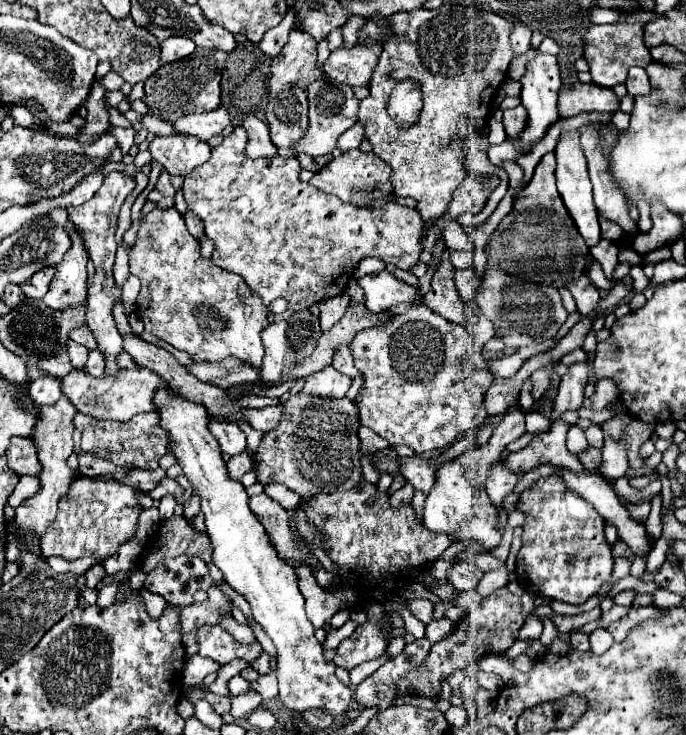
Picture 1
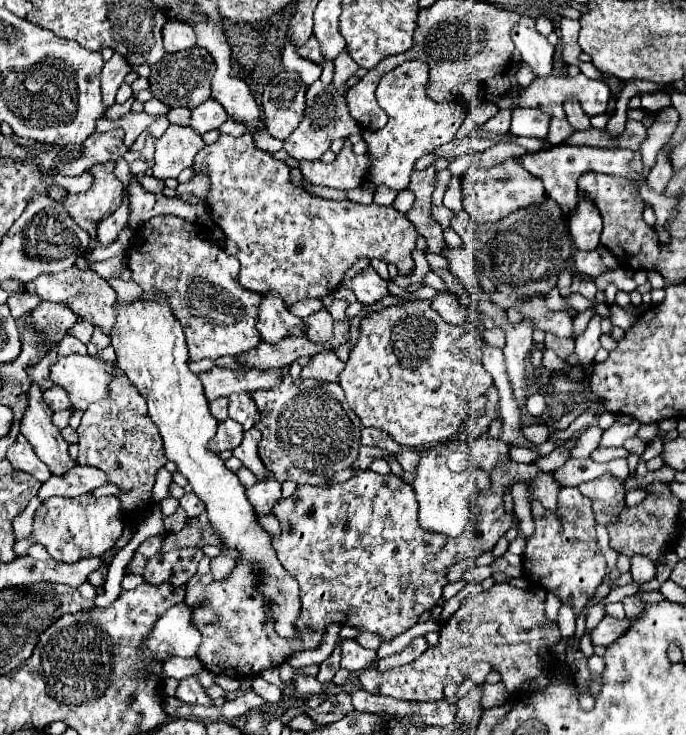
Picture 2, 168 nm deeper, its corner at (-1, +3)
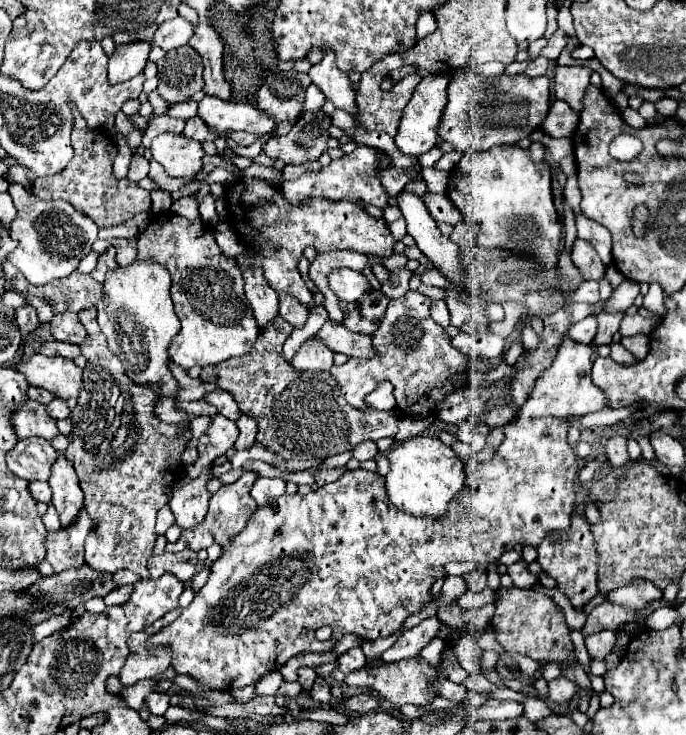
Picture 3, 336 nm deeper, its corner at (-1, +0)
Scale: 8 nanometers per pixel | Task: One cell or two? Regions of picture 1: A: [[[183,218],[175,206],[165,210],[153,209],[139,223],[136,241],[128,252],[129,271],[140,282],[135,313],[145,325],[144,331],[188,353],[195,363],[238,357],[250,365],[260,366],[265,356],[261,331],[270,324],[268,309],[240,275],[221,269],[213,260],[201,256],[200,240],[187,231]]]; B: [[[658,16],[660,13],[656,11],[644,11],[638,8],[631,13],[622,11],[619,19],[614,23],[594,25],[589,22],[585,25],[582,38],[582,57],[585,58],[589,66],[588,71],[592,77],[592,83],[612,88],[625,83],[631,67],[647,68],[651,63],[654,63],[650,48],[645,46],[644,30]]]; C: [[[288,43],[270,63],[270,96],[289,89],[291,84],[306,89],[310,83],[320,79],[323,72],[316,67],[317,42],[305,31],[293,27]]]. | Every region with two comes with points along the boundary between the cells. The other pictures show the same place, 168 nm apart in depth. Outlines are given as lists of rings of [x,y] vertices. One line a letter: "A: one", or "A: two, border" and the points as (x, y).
A: one
B: one
C: one

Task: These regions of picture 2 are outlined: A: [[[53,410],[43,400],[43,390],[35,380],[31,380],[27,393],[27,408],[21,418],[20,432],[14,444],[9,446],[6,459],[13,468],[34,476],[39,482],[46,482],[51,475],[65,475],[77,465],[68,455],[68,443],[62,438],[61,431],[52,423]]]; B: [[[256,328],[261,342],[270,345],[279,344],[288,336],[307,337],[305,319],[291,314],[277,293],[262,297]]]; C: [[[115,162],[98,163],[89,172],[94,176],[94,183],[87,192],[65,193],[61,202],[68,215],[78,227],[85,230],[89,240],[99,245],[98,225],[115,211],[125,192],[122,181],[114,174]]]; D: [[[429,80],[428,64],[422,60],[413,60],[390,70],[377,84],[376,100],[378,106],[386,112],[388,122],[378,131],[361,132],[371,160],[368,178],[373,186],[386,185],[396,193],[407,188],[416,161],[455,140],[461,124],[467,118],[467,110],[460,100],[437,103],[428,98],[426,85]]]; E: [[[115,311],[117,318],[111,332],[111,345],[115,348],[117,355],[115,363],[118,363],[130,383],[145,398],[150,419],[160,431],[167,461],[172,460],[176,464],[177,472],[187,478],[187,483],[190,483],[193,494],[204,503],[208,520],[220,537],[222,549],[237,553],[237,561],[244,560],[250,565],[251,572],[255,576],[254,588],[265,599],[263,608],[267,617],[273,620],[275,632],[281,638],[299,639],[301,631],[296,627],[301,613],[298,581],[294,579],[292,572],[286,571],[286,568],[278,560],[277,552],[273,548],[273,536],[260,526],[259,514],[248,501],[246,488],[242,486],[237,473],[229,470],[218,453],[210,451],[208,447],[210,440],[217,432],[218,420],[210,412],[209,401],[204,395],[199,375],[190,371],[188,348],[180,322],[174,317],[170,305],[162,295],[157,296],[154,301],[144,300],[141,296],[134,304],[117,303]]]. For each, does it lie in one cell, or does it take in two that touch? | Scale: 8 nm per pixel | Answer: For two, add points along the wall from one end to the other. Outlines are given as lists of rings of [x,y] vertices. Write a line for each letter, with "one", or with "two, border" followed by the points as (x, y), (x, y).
A: two, border (21, 432), (36, 453), (51, 474)
B: one
C: one
D: one
E: one

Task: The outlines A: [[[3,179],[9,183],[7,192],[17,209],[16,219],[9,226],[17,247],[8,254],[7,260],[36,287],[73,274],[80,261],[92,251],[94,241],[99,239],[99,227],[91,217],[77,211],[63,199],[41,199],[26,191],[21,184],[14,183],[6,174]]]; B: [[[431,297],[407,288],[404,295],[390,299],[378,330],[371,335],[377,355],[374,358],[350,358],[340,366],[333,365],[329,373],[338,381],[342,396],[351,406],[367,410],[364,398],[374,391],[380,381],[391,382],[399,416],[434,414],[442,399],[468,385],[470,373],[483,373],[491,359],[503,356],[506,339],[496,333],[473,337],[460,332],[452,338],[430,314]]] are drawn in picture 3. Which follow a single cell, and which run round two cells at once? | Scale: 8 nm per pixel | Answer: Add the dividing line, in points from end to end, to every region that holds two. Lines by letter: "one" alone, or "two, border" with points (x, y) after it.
A: one
B: two, border (451, 338), (452, 345), (471, 363), (477, 359), (488, 360)

